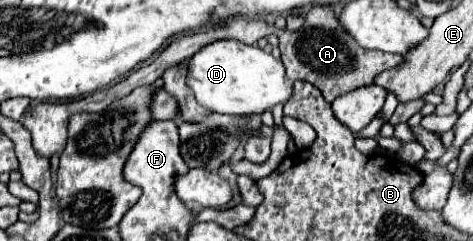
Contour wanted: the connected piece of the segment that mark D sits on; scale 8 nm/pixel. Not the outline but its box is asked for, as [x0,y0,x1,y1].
[185,39,291,115]

